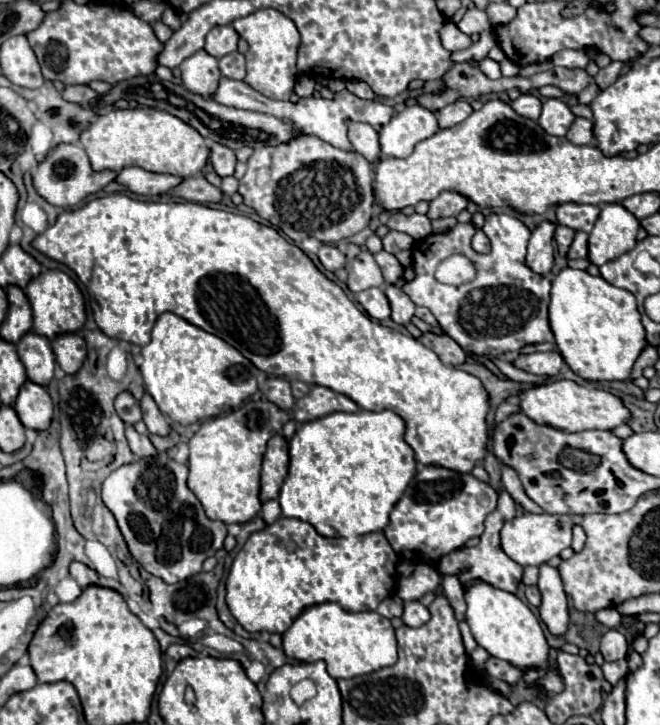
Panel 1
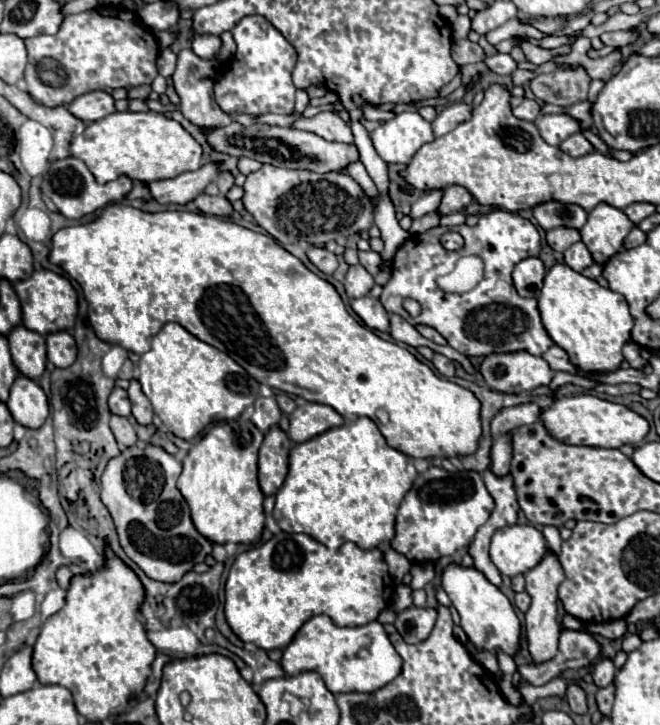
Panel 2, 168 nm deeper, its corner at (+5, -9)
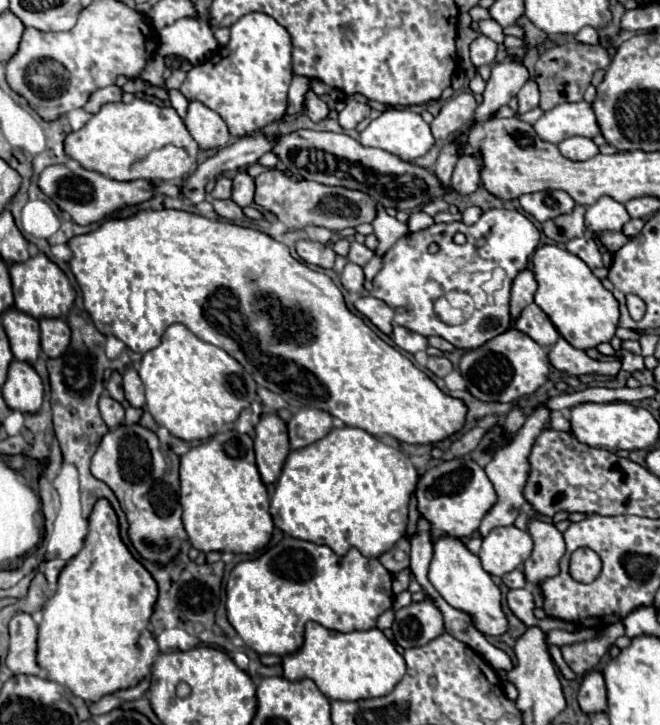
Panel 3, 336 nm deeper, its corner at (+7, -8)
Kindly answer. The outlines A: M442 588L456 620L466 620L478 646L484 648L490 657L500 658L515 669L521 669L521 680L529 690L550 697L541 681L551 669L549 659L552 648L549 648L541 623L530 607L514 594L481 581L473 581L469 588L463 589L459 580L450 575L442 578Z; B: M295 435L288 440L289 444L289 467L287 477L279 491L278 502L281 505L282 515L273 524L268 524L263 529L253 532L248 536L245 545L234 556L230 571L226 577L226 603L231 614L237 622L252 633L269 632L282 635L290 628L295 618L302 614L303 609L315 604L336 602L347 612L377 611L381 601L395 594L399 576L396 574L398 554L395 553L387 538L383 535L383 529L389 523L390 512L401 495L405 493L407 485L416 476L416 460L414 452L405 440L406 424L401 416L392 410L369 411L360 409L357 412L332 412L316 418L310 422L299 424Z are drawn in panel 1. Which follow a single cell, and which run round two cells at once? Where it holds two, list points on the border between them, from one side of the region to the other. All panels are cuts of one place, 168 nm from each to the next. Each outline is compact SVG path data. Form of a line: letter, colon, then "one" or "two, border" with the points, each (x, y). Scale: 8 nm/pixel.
A: two, border (464, 589), (466, 604), (466, 619)
B: two, border (281, 515), (308, 521), (318, 533), (327, 537), (381, 531)

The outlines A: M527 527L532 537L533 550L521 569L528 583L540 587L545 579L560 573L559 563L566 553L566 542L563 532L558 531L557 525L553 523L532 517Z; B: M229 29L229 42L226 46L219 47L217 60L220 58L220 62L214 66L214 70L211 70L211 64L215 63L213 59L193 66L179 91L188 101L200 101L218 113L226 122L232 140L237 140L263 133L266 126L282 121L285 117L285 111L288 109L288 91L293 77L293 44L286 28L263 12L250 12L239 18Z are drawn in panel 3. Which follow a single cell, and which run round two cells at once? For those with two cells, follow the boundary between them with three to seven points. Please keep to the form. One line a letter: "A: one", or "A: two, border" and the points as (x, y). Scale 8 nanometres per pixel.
A: one
B: one

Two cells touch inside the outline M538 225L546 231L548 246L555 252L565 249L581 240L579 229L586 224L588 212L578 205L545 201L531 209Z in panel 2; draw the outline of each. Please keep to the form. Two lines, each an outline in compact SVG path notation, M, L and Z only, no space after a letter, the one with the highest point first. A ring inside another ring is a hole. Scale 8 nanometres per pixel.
M554 200L534 205L531 212L538 225L546 232L555 227L581 229L588 219L588 212L582 207Z
M555 227L546 232L546 241L548 246L555 252L564 252L565 249L578 243L581 240L579 229L571 227Z

